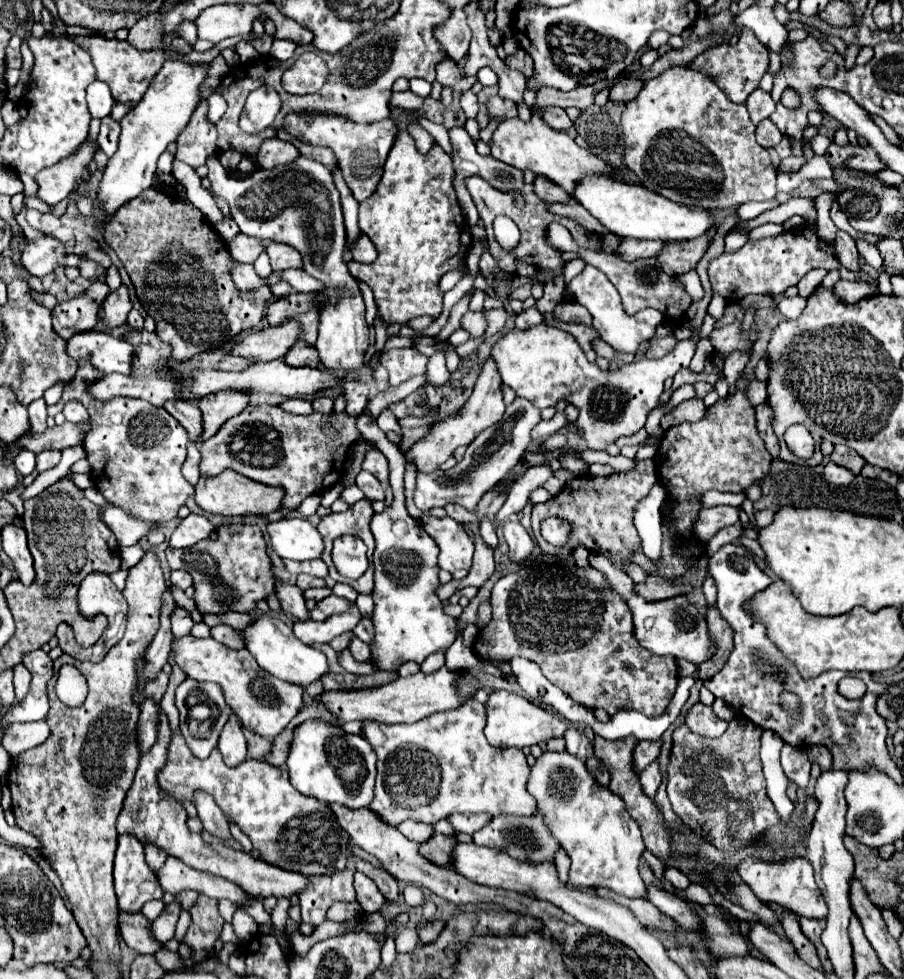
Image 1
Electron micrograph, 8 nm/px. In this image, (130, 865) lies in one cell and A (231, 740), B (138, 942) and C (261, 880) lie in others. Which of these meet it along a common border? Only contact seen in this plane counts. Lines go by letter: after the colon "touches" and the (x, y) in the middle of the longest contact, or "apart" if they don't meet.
A: apart
B: touches (131, 912)
C: touches (134, 836)

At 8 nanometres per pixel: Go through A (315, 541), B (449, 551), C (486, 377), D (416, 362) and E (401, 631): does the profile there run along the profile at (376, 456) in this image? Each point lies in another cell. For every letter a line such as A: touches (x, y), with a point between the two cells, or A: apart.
A: apart
B: apart
C: apart
D: apart
E: touches (387, 461)

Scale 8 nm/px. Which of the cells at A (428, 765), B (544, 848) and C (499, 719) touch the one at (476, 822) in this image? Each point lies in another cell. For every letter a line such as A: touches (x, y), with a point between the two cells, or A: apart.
A: touches (469, 812)
B: touches (483, 826)
C: apart

